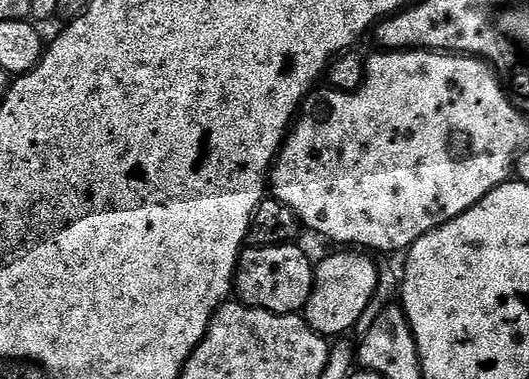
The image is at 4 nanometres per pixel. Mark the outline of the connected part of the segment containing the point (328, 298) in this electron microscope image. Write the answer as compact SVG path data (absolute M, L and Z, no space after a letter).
M367 252L351 253L355 254L331 254L315 266L315 279L305 307L305 317L307 323L321 335L343 336L346 330L354 331L357 320L361 320L361 312L369 308L373 292L377 292L381 285L379 270L371 259L374 257Z

